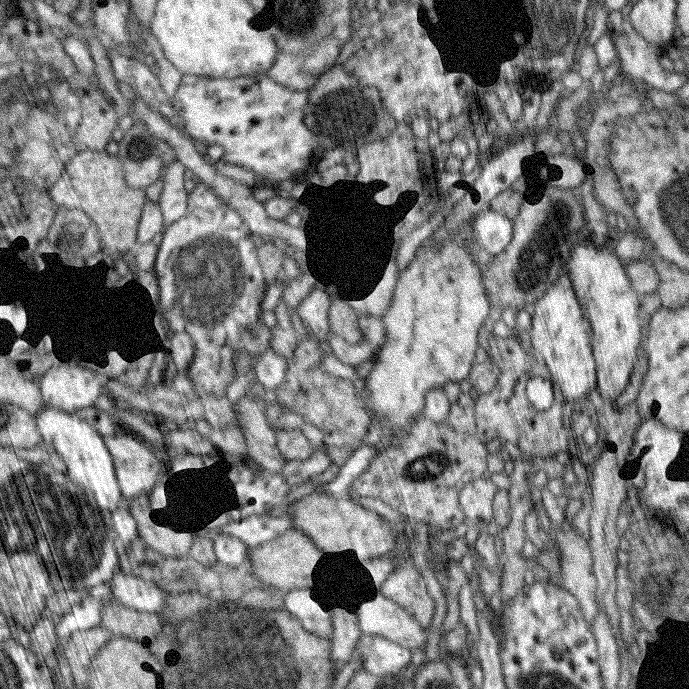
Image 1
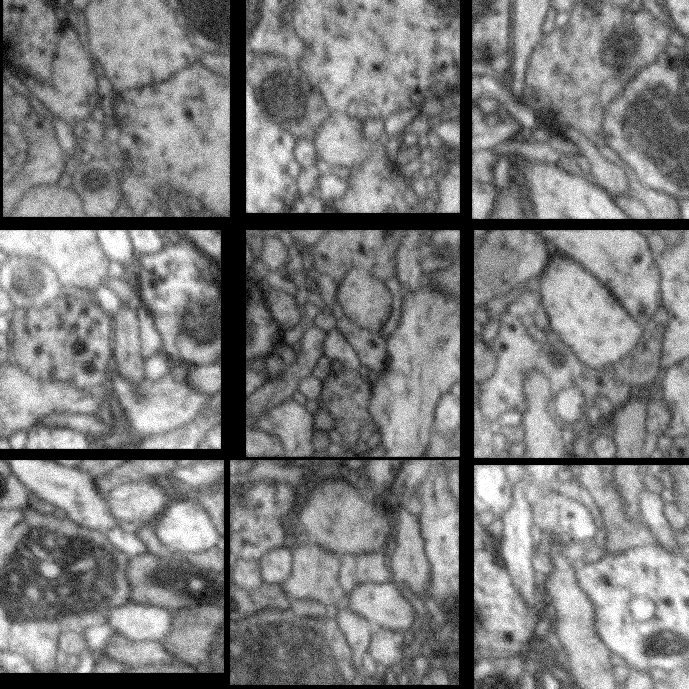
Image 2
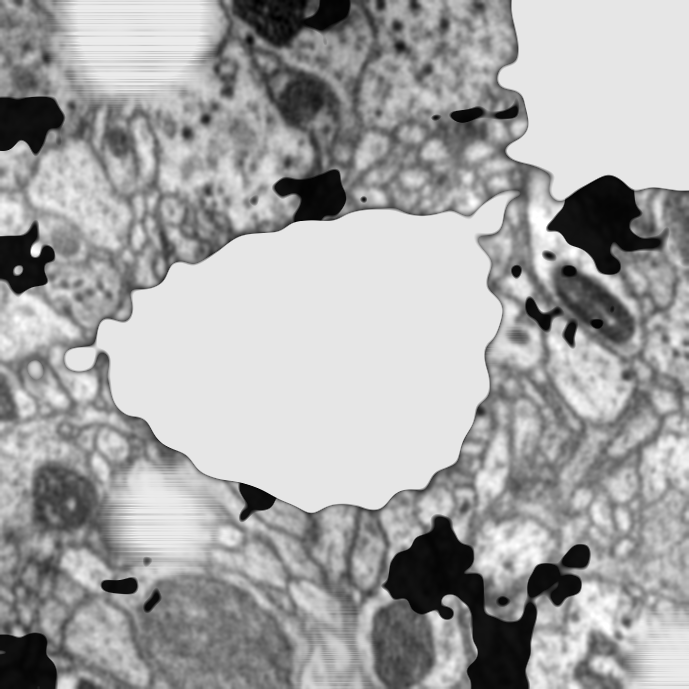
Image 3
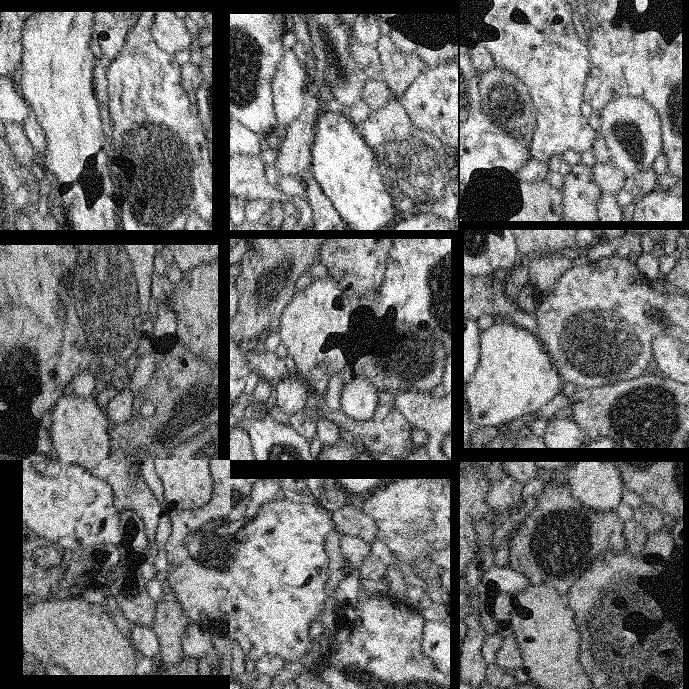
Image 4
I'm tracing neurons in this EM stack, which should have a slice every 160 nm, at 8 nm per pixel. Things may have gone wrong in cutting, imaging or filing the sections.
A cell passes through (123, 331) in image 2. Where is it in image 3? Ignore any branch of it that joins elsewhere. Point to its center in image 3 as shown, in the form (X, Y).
(145, 279)

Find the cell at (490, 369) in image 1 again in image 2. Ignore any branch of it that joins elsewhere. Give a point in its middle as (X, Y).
(480, 362)

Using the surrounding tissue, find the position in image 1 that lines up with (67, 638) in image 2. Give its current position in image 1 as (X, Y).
(48, 601)

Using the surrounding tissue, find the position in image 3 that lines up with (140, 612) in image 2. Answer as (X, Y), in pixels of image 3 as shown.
(106, 557)

